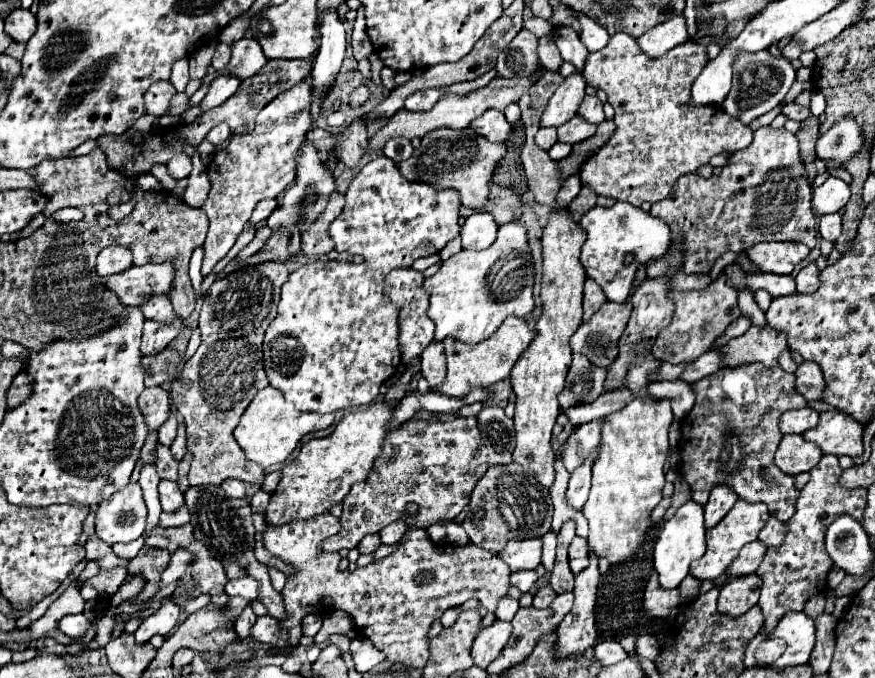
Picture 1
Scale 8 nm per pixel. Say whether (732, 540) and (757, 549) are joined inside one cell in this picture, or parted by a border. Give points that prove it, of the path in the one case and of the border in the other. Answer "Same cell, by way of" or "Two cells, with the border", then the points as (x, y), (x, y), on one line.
Two cells, with the border (715, 581), (717, 577), (720, 577), (729, 568), (729, 565), (732, 565), (733, 559), (737, 557), (745, 545), (758, 540)

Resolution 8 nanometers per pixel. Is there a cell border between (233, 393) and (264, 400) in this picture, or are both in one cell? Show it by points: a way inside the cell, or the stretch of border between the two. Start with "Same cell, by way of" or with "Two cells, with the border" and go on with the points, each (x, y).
Two cells, with the border (245, 452), (237, 443), (234, 430), (239, 425), (242, 414), (245, 413), (255, 395), (261, 389), (270, 386)

